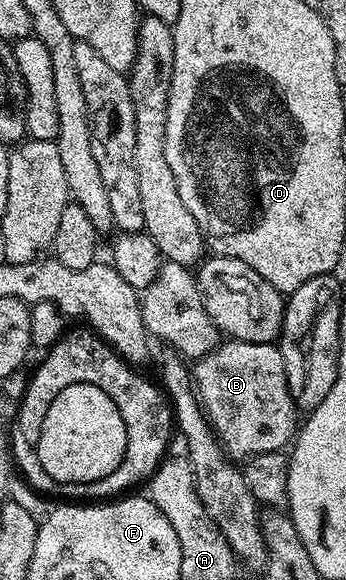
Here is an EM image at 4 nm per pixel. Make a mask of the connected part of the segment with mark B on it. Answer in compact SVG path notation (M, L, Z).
M235 339L225 340L223 343L216 346L214 351L210 351L206 356L199 358L195 362L192 369L192 379L196 386L196 396L200 399L200 406L204 408L204 413L208 416L208 421L212 424L212 429L216 433L216 438L219 439L220 444L224 446L225 454L231 460L237 463L247 462L249 457L257 457L260 453L279 453L293 440L294 434L298 429L298 410L295 401L292 400L292 392L288 386L288 379L286 377L286 363L282 359L279 348L275 344L269 343L263 345L262 343L246 343L245 341L238 341Z

